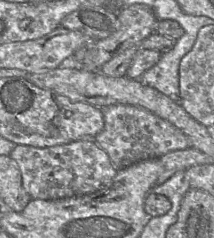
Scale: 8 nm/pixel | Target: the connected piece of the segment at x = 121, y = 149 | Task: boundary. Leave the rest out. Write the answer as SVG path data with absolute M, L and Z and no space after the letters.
M114 104L101 108L104 127L94 141L108 154L114 167L122 169L133 163L159 159L161 156L191 147L188 138L170 122L150 111L126 104Z

